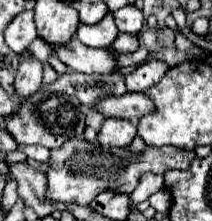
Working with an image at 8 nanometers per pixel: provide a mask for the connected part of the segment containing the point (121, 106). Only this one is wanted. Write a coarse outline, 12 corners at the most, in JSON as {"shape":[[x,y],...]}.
{"shape":[[144,93],[104,97],[104,117],[138,121],[156,111]]}

